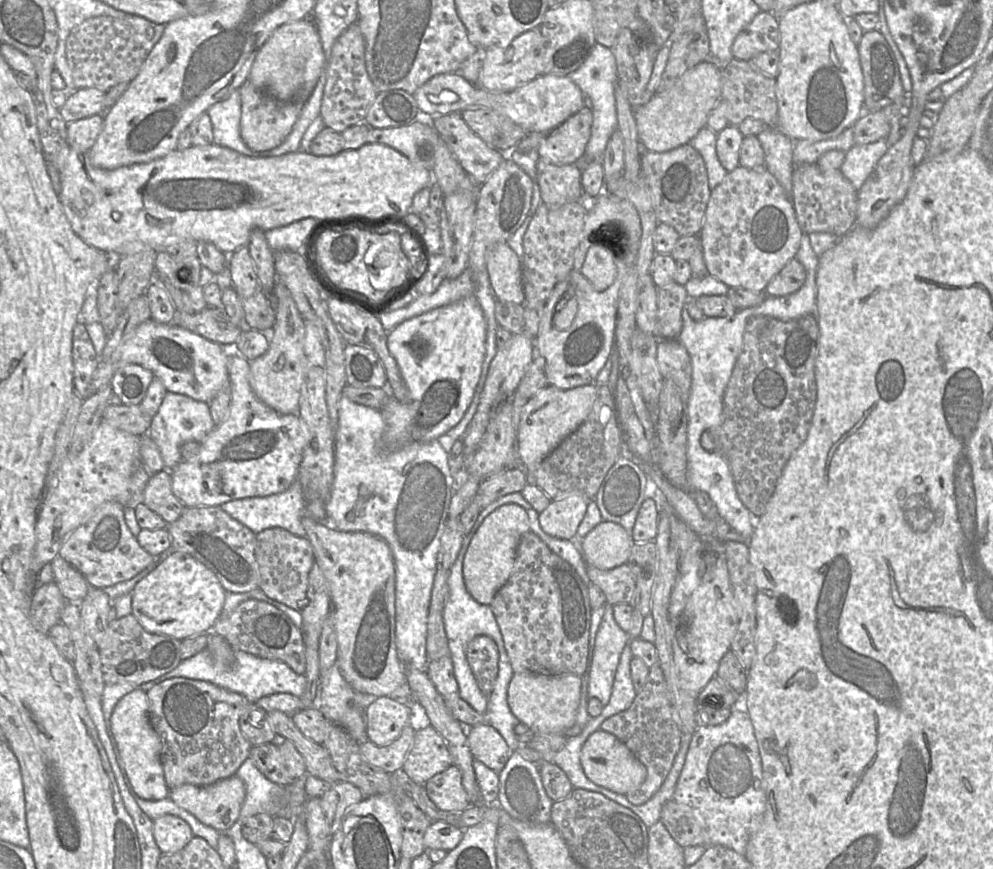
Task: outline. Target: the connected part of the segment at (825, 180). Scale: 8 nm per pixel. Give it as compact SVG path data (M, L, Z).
M815 164L794 166L792 172L792 203L797 222L804 234L825 232L839 238L854 226L857 213L858 191L844 177L840 169L822 172Z

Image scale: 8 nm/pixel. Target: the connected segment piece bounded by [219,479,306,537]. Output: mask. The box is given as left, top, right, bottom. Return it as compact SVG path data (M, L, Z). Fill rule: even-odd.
M296 479L285 491L265 497L247 497L226 502L219 506L232 518L249 528L254 534L273 527L283 528L290 533L305 537L306 532L301 520L306 514L305 498L299 479Z

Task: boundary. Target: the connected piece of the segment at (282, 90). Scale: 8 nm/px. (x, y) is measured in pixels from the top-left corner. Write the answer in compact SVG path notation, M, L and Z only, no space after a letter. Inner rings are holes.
M302 19L278 27L258 52L249 81L280 101L306 101L326 67L320 36L311 19Z

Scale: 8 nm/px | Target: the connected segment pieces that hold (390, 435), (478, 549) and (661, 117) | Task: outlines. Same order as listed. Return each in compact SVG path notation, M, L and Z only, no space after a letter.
M467 296L447 306L410 318L388 332L387 346L395 358L409 391L409 401L399 402L389 396L381 409L384 431L381 449L394 453L412 443L437 440L453 428L468 409L480 378L485 357L486 320L474 296Z
M518 504L502 505L484 519L474 534L463 561L464 583L475 601L482 605L492 603L512 574L519 541L528 531L530 524L527 512Z
M703 61L687 70L668 90L646 96L634 113L642 149L667 152L688 144L706 127L709 114L721 100L721 90L722 70L711 61Z

